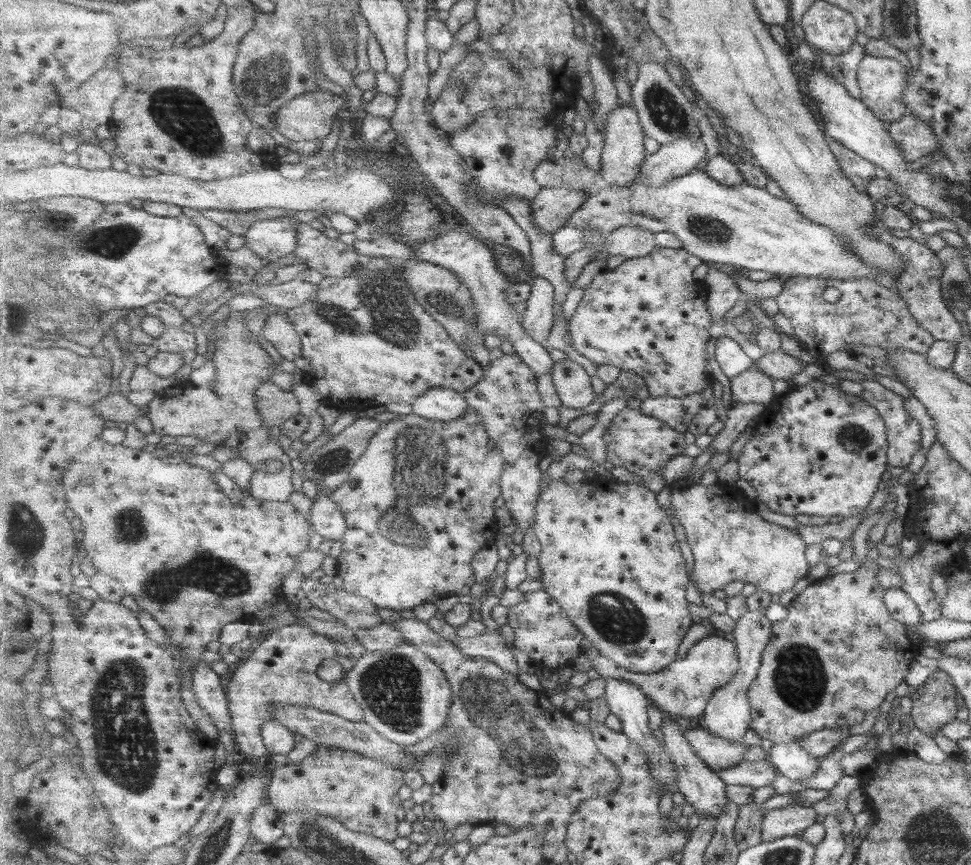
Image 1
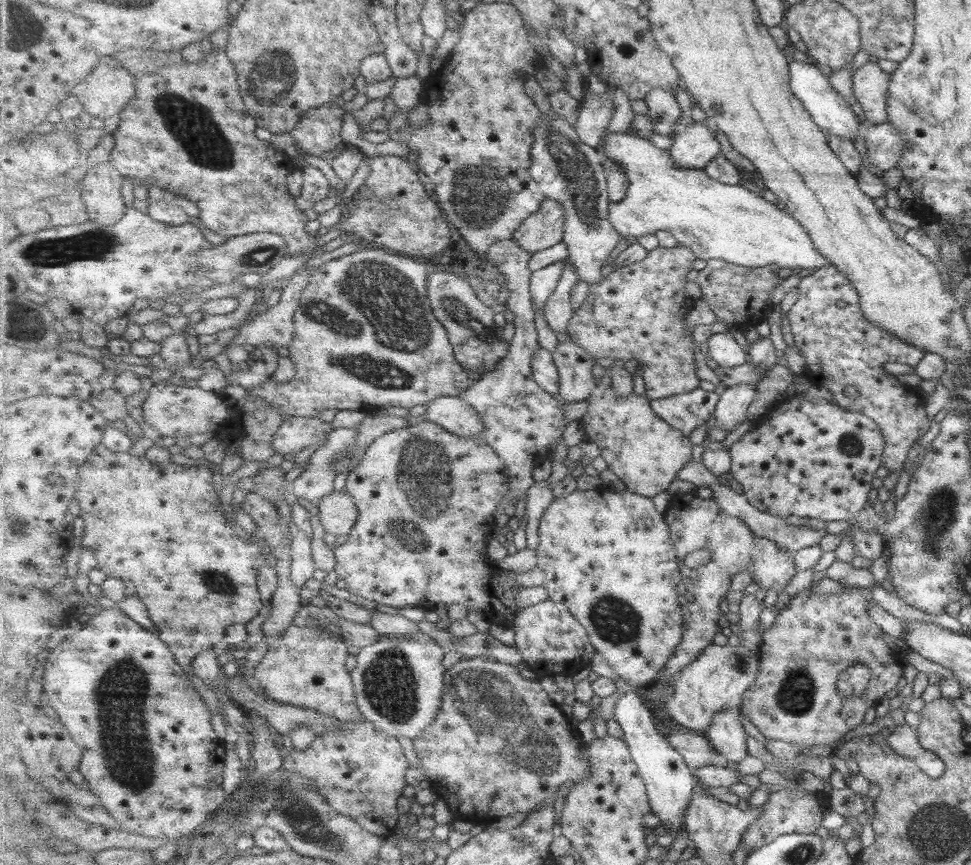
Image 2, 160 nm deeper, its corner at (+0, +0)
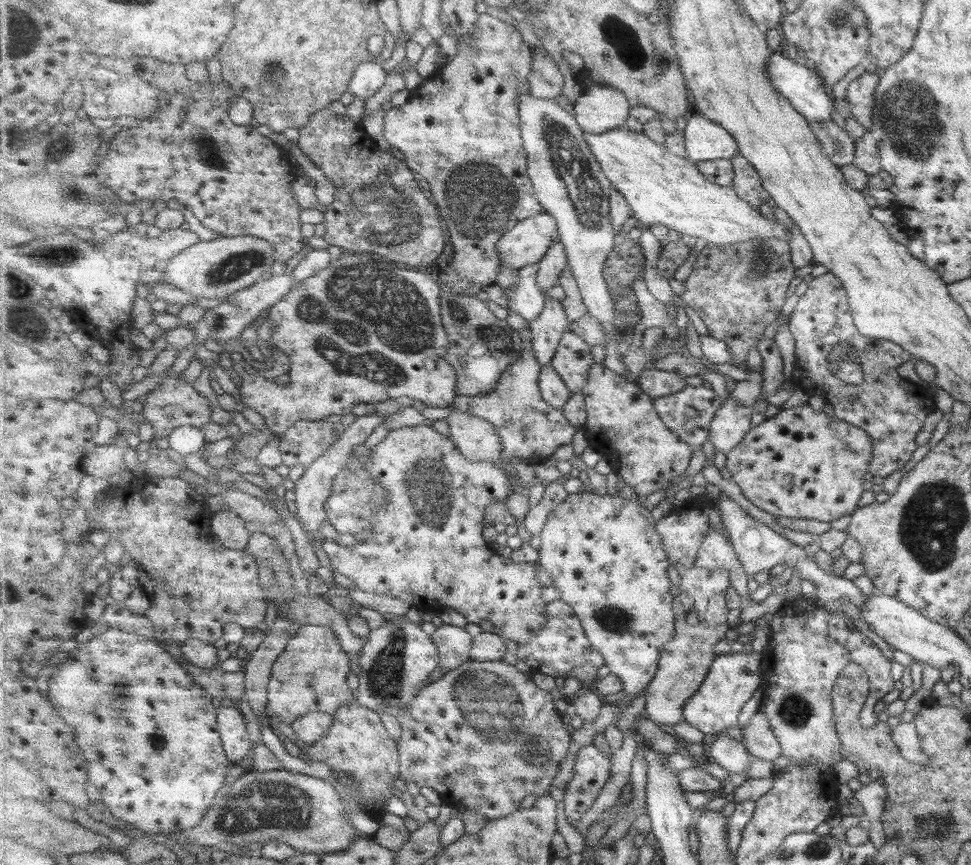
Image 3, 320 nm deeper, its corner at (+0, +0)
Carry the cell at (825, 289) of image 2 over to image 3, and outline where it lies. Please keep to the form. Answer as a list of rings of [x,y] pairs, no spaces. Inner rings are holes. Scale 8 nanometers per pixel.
[[[829,271],[807,284],[807,290],[798,298],[789,315],[789,333],[794,341],[794,367],[788,375],[793,386],[799,387],[808,397],[819,396],[825,404],[831,405],[833,414],[839,420],[844,420],[869,435],[871,460],[868,472],[872,476],[884,479],[893,471],[900,471],[916,448],[913,441],[915,434],[921,430],[925,416],[934,408],[931,392],[896,373],[897,365],[903,360],[911,359],[910,354],[889,340],[871,339],[856,330],[843,282]]]

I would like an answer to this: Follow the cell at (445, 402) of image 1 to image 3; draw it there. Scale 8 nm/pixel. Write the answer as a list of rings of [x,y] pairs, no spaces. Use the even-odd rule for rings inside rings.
[[[451,406],[448,410],[449,416],[445,420],[449,433],[463,456],[479,462],[503,460],[503,440],[492,422],[471,415],[465,409],[457,411]]]

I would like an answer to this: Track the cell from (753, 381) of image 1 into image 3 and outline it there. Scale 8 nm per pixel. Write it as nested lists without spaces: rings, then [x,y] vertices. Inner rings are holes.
[[[730,395],[723,407],[717,411],[716,418],[709,427],[709,440],[715,450],[727,456],[738,444],[741,444],[745,435],[754,427],[751,426],[753,412],[753,408],[741,405]]]

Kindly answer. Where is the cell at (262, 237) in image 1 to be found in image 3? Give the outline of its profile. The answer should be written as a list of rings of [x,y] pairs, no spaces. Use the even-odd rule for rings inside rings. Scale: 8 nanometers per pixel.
[[[220,236],[211,241],[201,241],[189,247],[188,250],[177,254],[165,270],[165,283],[190,293],[196,299],[223,299],[230,297],[241,290],[253,287],[265,276],[265,272],[273,272],[273,263],[276,261],[275,247],[259,236]]]

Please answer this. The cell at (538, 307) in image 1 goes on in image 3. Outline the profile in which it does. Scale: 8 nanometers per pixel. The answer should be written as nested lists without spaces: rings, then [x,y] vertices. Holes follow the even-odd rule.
[[[557,241],[549,247],[547,255],[540,261],[537,286],[541,292],[560,285],[561,274],[568,266],[568,256],[565,250],[565,245],[561,241]]]

